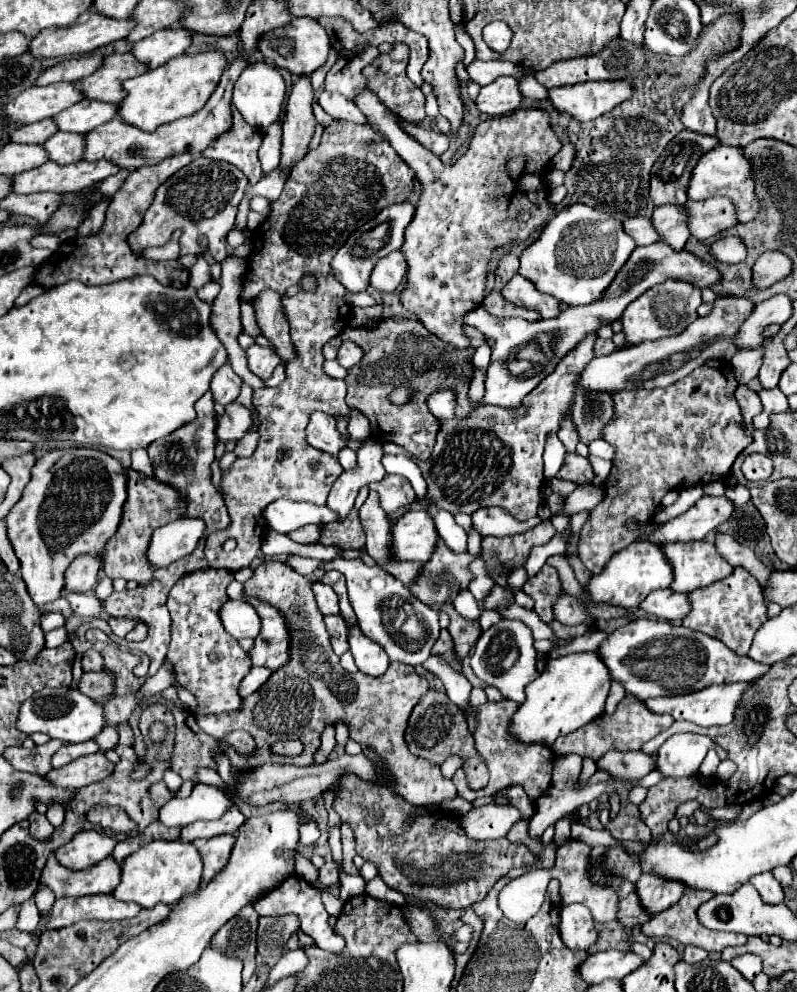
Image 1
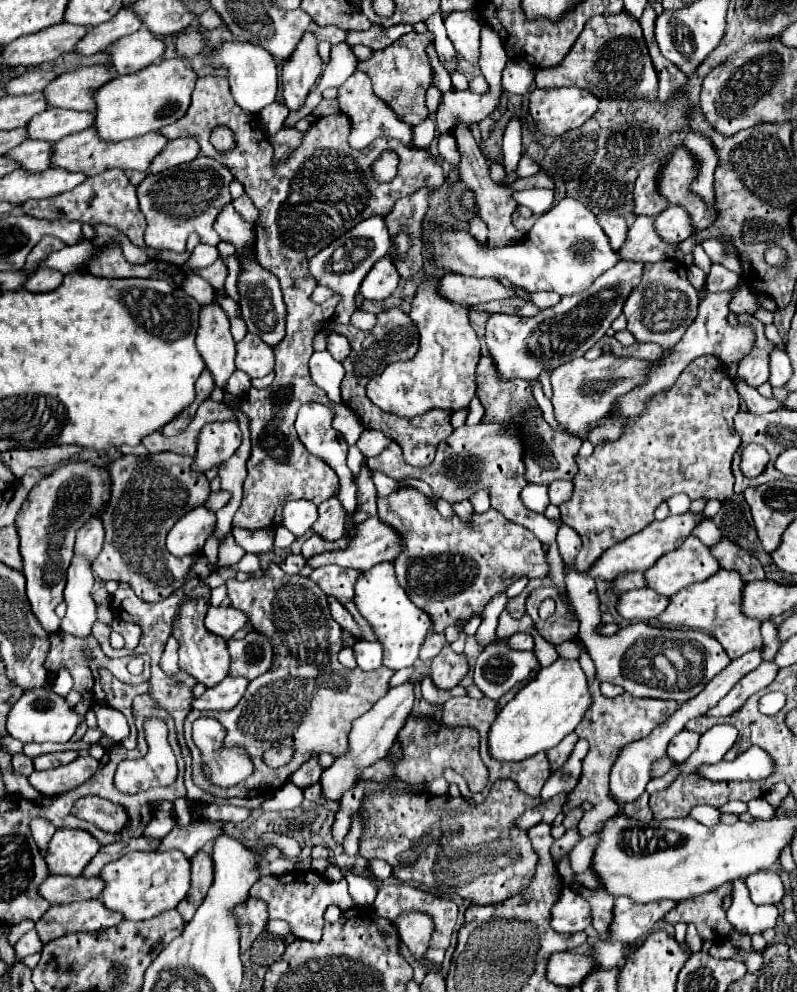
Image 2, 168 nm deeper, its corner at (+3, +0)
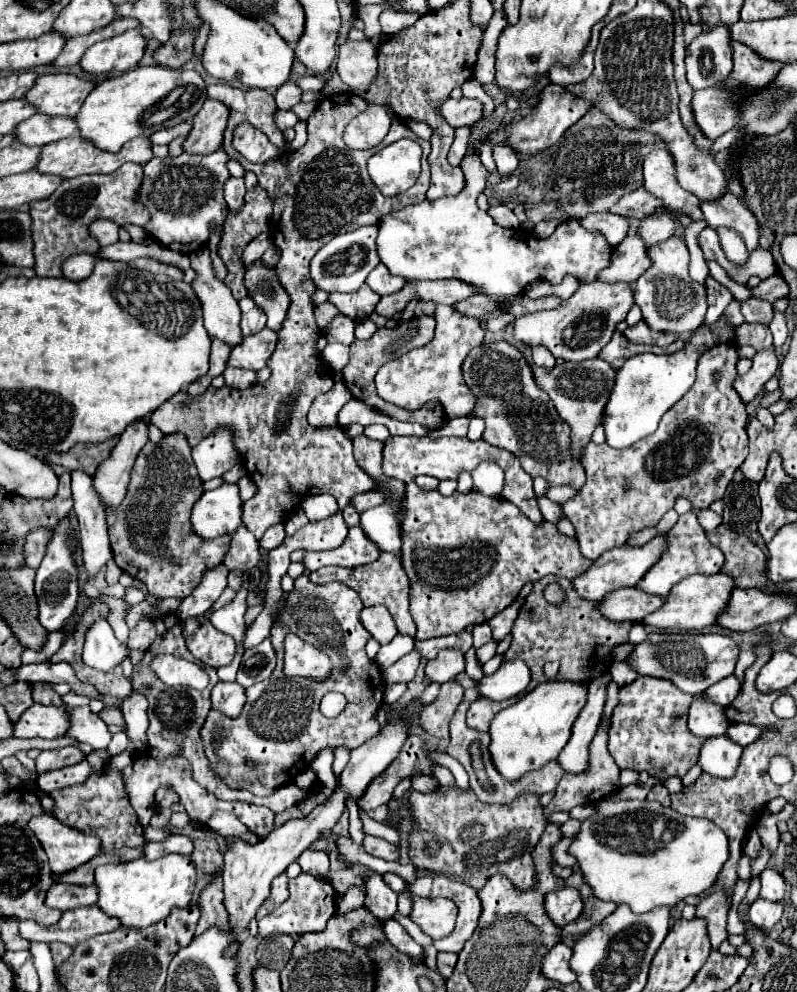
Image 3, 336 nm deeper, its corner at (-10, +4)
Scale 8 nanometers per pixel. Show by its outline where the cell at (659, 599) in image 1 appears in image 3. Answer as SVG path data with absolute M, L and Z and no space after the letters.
M621 588L607 594L597 604L597 610L611 622L641 622L647 614L657 610L663 604L661 596L651 596L637 588Z

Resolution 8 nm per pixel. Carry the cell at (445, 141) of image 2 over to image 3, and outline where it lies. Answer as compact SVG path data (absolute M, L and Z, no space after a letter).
M473 150L465 156L461 168L467 184L457 196L425 200L403 210L395 210L395 214L387 214L379 220L377 254L393 276L401 276L405 280L455 278L469 282L477 292L503 300L497 310L481 318L481 322L485 322L489 316L507 314L509 302L523 294L525 286L533 280L541 278L551 284L559 284L565 274L571 274L581 282L595 282L597 272L609 266L613 246L601 234L585 230L579 220L559 224L547 240L519 228L497 226L493 218L475 204L477 196L485 188L489 172Z

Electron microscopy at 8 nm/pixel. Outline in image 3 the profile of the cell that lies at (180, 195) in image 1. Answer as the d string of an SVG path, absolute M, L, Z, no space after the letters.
M223 148L203 156L183 152L175 158L151 158L143 166L145 176L139 192L143 206L151 214L145 232L159 244L183 254L203 248L211 234L209 222L217 220L223 224L227 216L227 204L223 200L223 182L229 178L227 160Z

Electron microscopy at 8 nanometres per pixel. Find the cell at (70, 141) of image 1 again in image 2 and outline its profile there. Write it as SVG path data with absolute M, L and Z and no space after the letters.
M26 140L22 146L16 146L8 152L10 158L18 160L22 168L26 170L46 170L50 168L50 146L52 142L38 142L38 140Z

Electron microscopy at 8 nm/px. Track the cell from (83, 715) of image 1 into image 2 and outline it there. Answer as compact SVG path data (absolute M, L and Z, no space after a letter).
M34 688L26 690L22 698L12 706L8 714L6 728L12 738L26 742L68 742L78 726L84 722L84 716L68 704L64 696L52 692L52 688Z

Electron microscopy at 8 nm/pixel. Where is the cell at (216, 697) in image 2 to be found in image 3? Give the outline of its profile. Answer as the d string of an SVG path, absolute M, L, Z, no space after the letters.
M217 682L211 690L211 704L229 718L237 718L245 706L245 688L237 682Z

